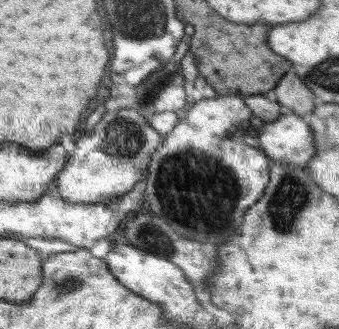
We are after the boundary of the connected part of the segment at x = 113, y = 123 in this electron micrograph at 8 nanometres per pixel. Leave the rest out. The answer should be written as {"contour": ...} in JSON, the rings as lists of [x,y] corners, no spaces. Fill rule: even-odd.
{"contour":[[[137,110],[107,111],[87,136],[77,136],[71,161],[57,177],[54,192],[71,203],[109,203],[145,178],[151,156],[163,139]]]}

